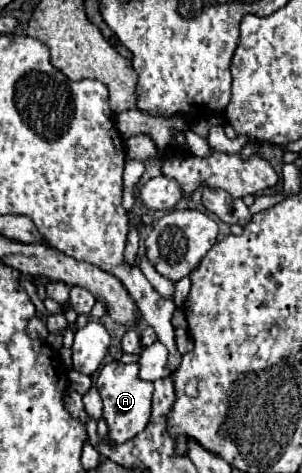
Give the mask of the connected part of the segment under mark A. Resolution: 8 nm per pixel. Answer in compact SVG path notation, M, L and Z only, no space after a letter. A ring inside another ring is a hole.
M111 361L99 371L99 377L97 377L97 391L103 399L103 419L109 425L109 439L113 439L115 443L125 443L133 439L149 423L153 383L139 379L137 373L139 373L137 363L127 365L121 361Z

